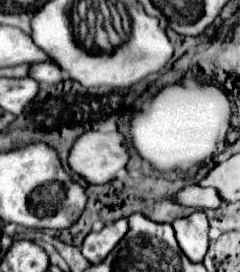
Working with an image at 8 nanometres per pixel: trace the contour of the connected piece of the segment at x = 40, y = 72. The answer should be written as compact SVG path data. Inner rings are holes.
M37 62L29 66L29 76L33 80L37 80L39 84L57 84L59 80L63 80L61 70L57 64L53 62Z

